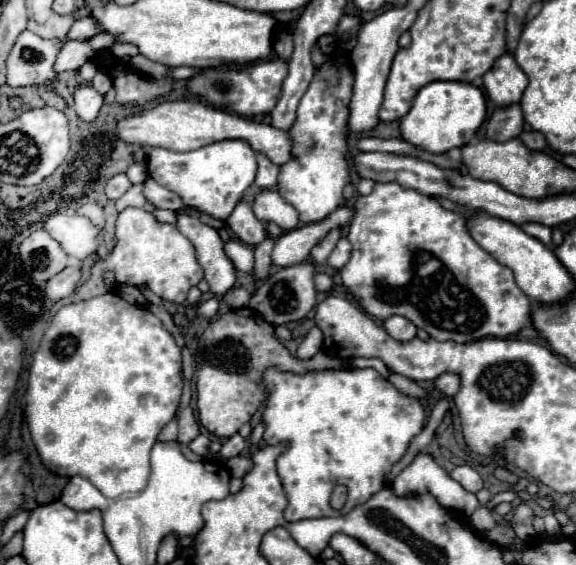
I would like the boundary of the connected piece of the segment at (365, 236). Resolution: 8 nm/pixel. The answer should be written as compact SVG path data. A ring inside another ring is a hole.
M386 182L376 183L373 191L368 196L359 196L355 205L355 215L348 226L348 240L352 244L352 256L350 260L346 262L344 268L340 268L340 276L342 276L342 284L346 288L350 288L352 296L356 298L356 302L362 306L364 312L368 312L370 316L378 318L378 320L384 320L388 316L404 316L408 318L410 322L414 322L418 328L426 330L432 338L436 340L454 340L454 342L474 342L474 340L480 340L480 338L488 338L488 336L494 336L494 338L508 338L508 336L514 336L518 334L524 326L530 326L530 298L516 286L514 282L514 274L510 268L502 266L498 260L494 260L486 250L482 250L474 238L470 236L470 232L466 230L466 220L458 214L458 212L452 212L452 210L444 210L440 206L440 202L432 196L426 196L426 194L420 194L416 190L410 190L410 188L402 188L398 182ZM424 270L430 270L430 290L422 288L422 274Z

